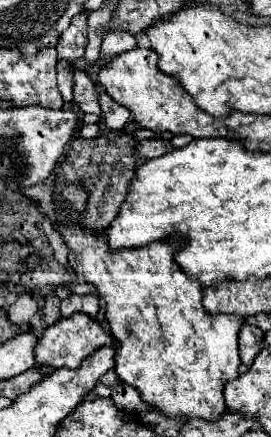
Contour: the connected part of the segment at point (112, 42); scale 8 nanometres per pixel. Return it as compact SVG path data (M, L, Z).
M109 31L105 37L103 37L103 45L101 45L101 51L105 55L113 55L113 53L119 53L119 51L127 51L127 49L133 49L137 47L137 37L127 33L127 31Z

